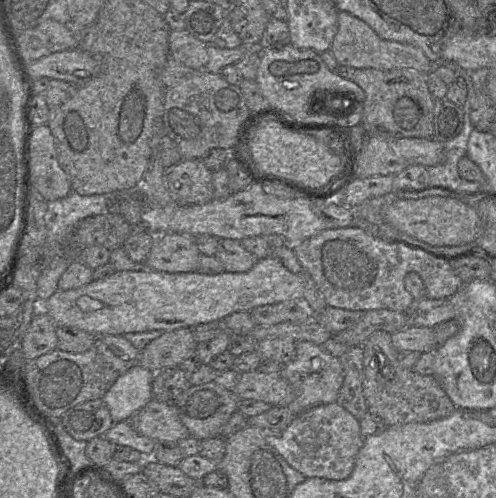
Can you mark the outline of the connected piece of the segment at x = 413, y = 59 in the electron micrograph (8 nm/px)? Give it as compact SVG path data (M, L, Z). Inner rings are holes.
M347 12L338 13L338 31L329 50L339 66L374 68L377 70L408 69L425 75L433 70L433 63L420 48L396 41L384 40L364 21Z

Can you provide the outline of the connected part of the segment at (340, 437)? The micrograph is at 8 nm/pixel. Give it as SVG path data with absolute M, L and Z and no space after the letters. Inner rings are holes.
M332 402L297 415L281 435L268 436L267 443L305 478L344 480L354 470L364 439L359 421L337 402Z

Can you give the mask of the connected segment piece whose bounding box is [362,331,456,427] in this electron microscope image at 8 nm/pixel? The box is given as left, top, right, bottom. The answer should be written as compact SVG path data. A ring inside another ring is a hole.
M376 331L362 345L364 351L363 394L367 411L380 417L387 427L409 423L425 423L450 416L456 407L435 376L421 375L413 369L401 366L399 351L394 347L391 336L392 334L388 332Z

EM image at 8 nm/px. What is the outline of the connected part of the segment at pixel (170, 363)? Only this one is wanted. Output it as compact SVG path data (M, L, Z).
M191 328L164 331L140 351L136 364L154 373L169 367L179 367L195 354L197 346Z

